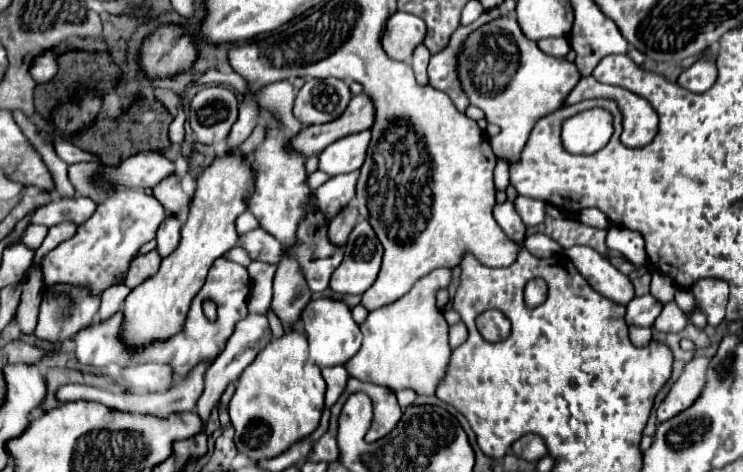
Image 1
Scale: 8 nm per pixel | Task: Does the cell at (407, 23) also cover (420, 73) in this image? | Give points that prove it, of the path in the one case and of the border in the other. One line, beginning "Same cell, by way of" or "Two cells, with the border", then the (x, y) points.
Two cells, with the border (409, 62), (412, 60), (416, 47), (418, 45), (423, 44)

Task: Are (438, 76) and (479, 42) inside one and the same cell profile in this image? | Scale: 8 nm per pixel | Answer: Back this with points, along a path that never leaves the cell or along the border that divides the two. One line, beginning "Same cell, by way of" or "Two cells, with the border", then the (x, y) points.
Two cells, with the border (464, 91), (458, 77), (458, 55), (462, 53), (470, 35), (477, 31), (478, 27), (484, 26), (494, 19)

